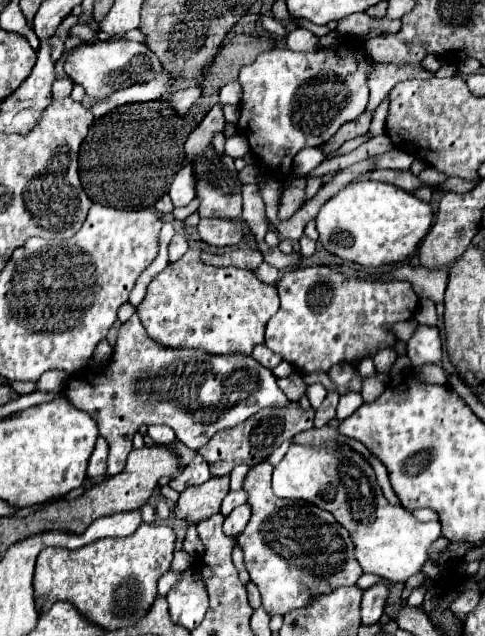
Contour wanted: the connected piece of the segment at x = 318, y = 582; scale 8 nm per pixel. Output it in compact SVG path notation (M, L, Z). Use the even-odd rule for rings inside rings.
M260 462L244 480L252 518L238 536L238 544L244 550L246 570L262 594L264 610L274 616L308 606L314 598L340 586L352 586L364 572L354 558L354 542L348 538L346 528L330 512L310 502L278 498L270 488L270 478L272 466Z

